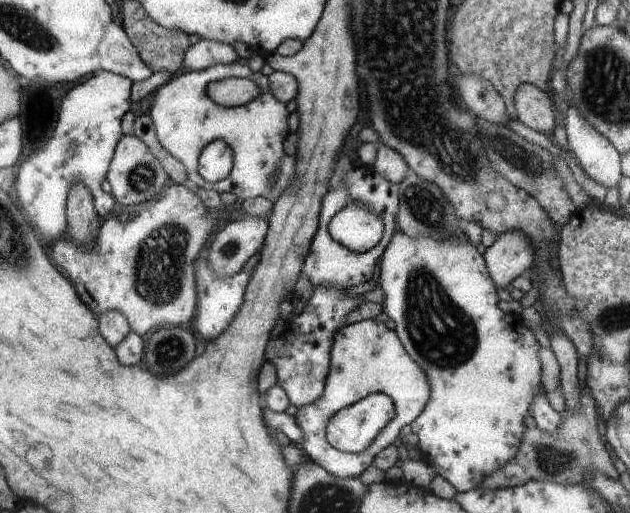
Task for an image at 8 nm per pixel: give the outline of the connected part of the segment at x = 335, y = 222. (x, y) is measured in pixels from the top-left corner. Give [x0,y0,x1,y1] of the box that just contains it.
[328,200,384,254]

